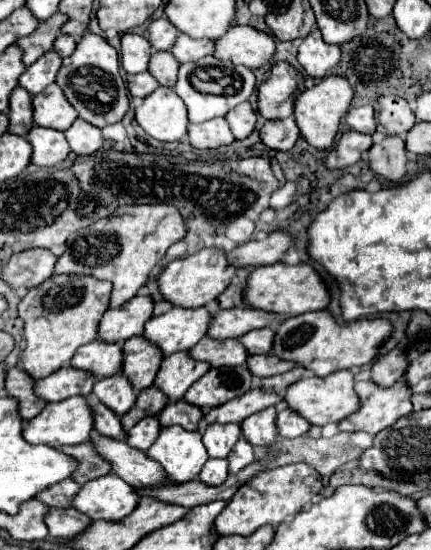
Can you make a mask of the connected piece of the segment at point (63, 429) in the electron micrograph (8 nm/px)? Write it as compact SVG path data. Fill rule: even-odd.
M73 396L63 402L51 402L45 410L29 420L23 436L29 444L49 444L53 448L65 444L87 442L93 430L93 408L85 396Z

